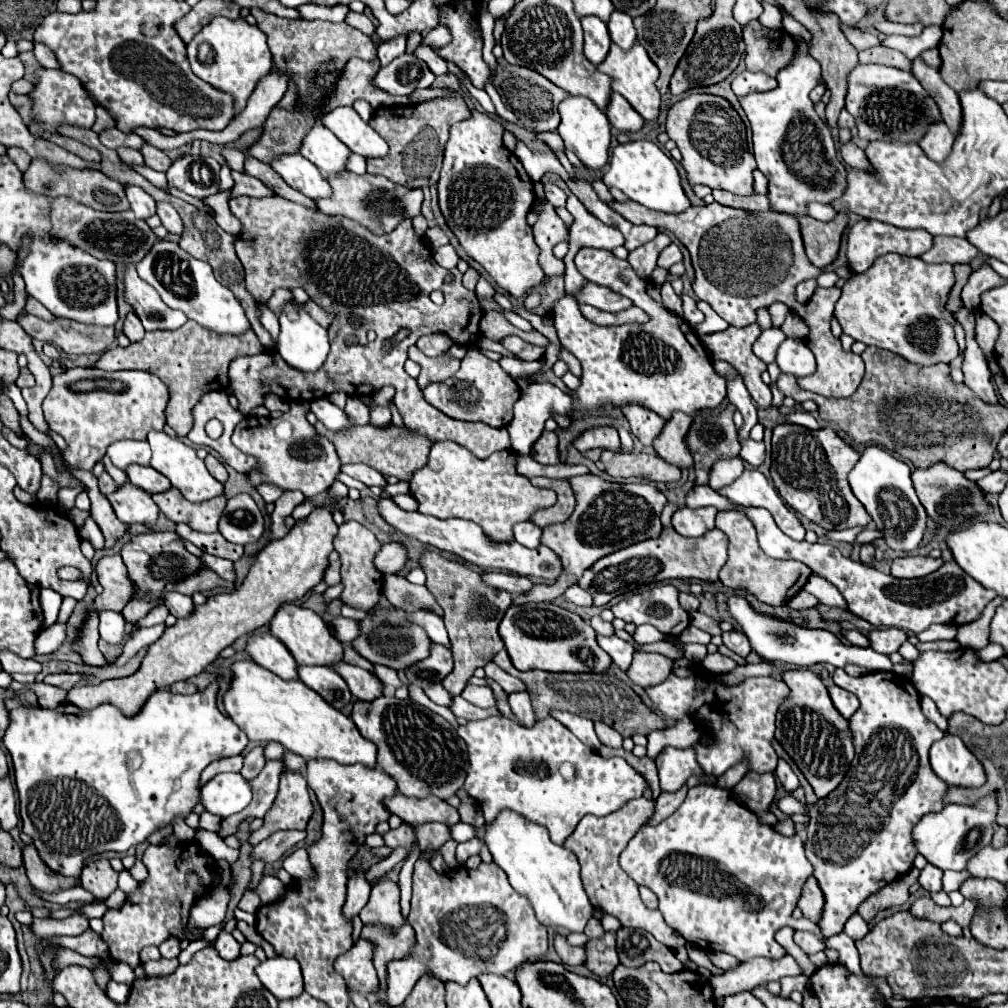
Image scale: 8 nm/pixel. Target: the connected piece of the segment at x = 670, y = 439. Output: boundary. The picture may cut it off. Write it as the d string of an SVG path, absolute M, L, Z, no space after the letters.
M674 412L666 422L662 434L654 442L654 450L668 464L676 464L678 468L692 468L694 458L690 448L686 448L686 432L690 432L692 416L684 412Z

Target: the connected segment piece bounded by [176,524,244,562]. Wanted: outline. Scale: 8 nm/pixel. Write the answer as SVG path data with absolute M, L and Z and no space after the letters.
M176 524L176 532L178 532L184 540L188 540L188 542L196 544L198 548L202 548L204 552L208 552L208 554L212 554L212 556L228 558L228 560L232 560L232 562L236 562L236 560L242 556L242 552L244 552L244 546L230 544L230 542L224 540L222 534L218 534L218 532L216 532L216 534L200 534L200 532L192 530L192 528L186 526L186 524Z

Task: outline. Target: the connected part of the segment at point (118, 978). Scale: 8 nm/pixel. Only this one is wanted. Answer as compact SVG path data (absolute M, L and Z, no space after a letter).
M110 962L110 972L112 972L112 980L114 982L124 982L124 984L132 984L134 978L134 970L130 970L128 964L124 962Z

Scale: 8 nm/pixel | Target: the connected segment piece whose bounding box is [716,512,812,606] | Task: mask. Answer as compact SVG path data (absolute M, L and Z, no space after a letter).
M720 512L716 516L716 528L726 532L730 544L728 544L728 560L720 570L720 582L728 588L746 588L750 590L758 600L766 604L786 604L792 596L796 596L802 586L806 584L808 576L812 574L806 564L796 560L776 560L766 556L756 540L756 532L752 522L742 512Z

